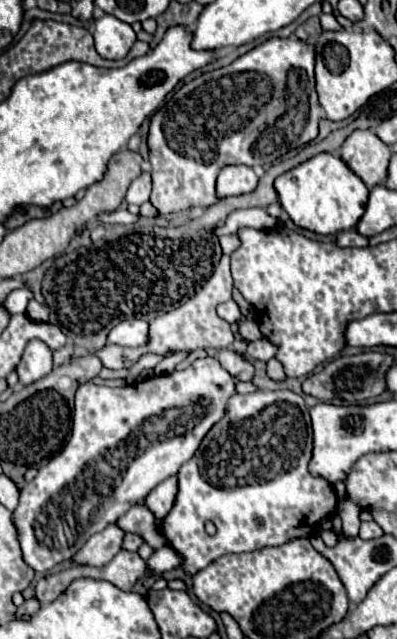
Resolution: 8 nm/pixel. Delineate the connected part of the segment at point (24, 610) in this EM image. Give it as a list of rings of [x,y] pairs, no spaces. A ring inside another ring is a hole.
[[[28,599],[28,601],[24,601],[24,603],[16,609],[16,617],[20,619],[20,617],[24,617],[24,615],[34,615],[34,613],[38,611],[38,607],[40,607],[40,603],[38,603],[36,599]]]

